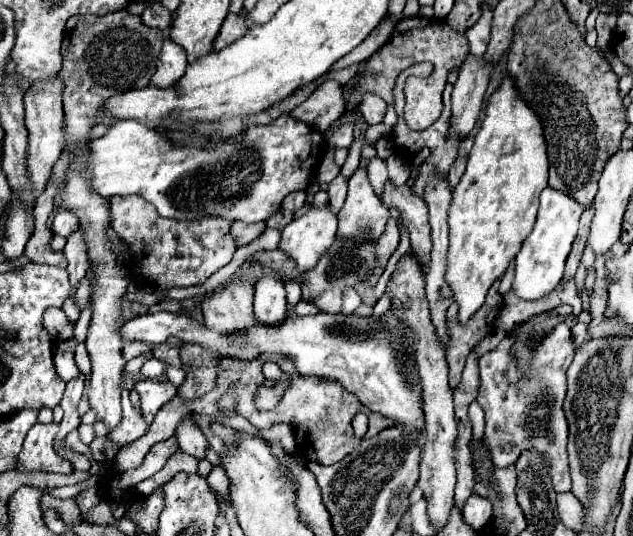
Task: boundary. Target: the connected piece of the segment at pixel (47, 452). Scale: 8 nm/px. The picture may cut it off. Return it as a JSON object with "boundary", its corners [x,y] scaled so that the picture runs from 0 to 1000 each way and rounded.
{"boundary":[[[55,789],[36,826],[30,845],[30,875],[27,879],[74,879],[74,882],[109,882],[112,864],[103,864],[84,838],[84,819],[93,797],[87,789]]]}

